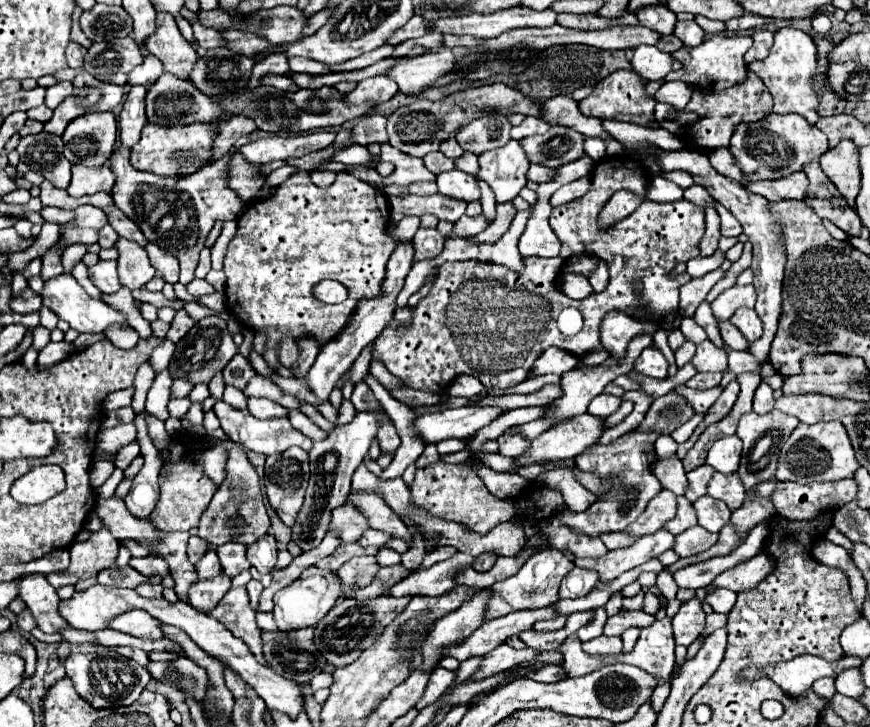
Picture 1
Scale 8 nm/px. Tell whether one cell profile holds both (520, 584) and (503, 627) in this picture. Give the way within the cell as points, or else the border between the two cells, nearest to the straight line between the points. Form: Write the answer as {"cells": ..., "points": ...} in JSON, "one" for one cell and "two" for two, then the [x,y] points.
{"cells":"two","points":[[483,622],[489,622],[490,620],[495,620],[501,618],[502,616],[507,616],[517,611],[537,610],[540,608],[547,608],[554,605]]}

